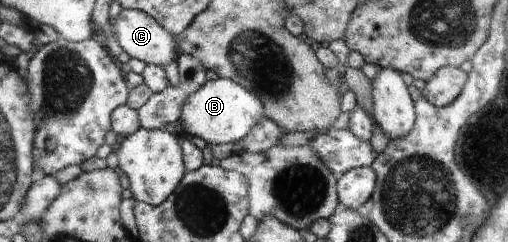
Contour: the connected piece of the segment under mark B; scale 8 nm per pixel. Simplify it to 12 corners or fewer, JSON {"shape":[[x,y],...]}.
{"shape":[[228,78],[186,96],[182,134],[238,143],[261,100]]}

